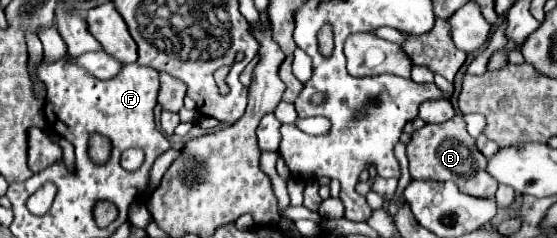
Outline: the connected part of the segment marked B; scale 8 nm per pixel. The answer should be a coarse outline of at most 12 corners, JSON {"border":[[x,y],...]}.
{"border":[[463,116],[413,132],[413,180],[451,180],[495,196],[487,158]]}

